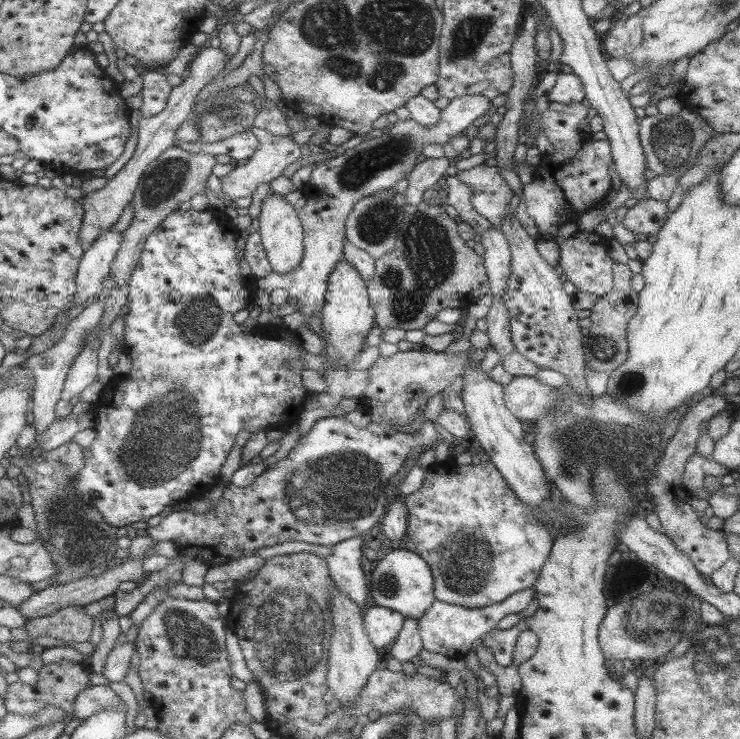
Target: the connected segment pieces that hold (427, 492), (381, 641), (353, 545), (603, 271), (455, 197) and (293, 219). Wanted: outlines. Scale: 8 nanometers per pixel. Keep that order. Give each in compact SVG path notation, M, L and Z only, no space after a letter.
M455 457L426 467L424 484L405 498L408 511L406 534L401 547L419 553L435 578L435 597L445 604L483 608L502 603L518 592L533 587L551 554L552 534L532 514L534 508L520 500L503 473L492 461L460 465Z
M375 605L365 608L363 613L363 622L371 644L383 652L388 648L388 644L396 641L405 620L402 614Z
M362 534L332 544L326 559L329 575L341 594L350 598L360 608L365 608L370 589L362 569Z
M576 232L568 240L560 244L559 265L562 267L563 275L576 287L579 292L590 292L596 294L599 299L604 299L614 288L613 266L615 262L606 258L605 245L607 239L593 232Z
M456 176L447 177L443 190L440 193L436 192L433 194L433 202L444 206L453 206L454 210L456 209L456 212L458 212L457 216L462 219L462 222L468 224L478 235L482 235L492 228L499 228L492 226L484 216L474 210L472 206L472 188L468 184L462 183Z
M275 193L264 198L258 219L261 242L272 270L277 274L288 274L296 270L300 260L303 260L306 241L306 230L303 229L303 224L299 220L299 212L286 200L286 196Z

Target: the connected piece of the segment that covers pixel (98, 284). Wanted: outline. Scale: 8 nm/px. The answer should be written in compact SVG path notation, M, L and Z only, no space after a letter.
M108 230L85 250L77 275L76 306L92 301L102 290L102 280L110 274L110 264L122 242L122 234Z

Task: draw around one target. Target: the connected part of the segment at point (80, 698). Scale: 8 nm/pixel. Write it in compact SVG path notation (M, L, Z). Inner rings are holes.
M92 685L86 690L82 690L76 696L74 704L74 717L76 719L88 719L105 709L114 711L126 711L127 706L120 700L120 697L112 691L112 686Z

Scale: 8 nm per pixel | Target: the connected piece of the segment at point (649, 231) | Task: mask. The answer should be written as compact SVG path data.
M655 199L640 200L634 207L628 209L622 224L631 232L656 236L667 218L666 205L667 202Z

